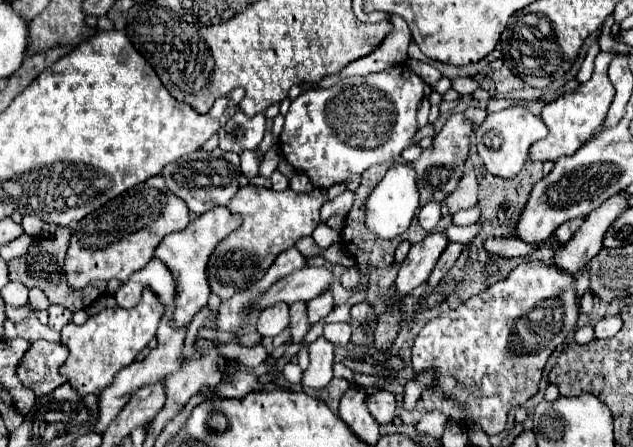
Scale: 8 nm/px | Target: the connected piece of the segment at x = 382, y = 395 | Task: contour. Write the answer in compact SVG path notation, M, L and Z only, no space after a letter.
M379 390L369 396L369 410L373 418L379 424L391 424L395 420L395 410L397 410L397 400L395 394L387 390Z

